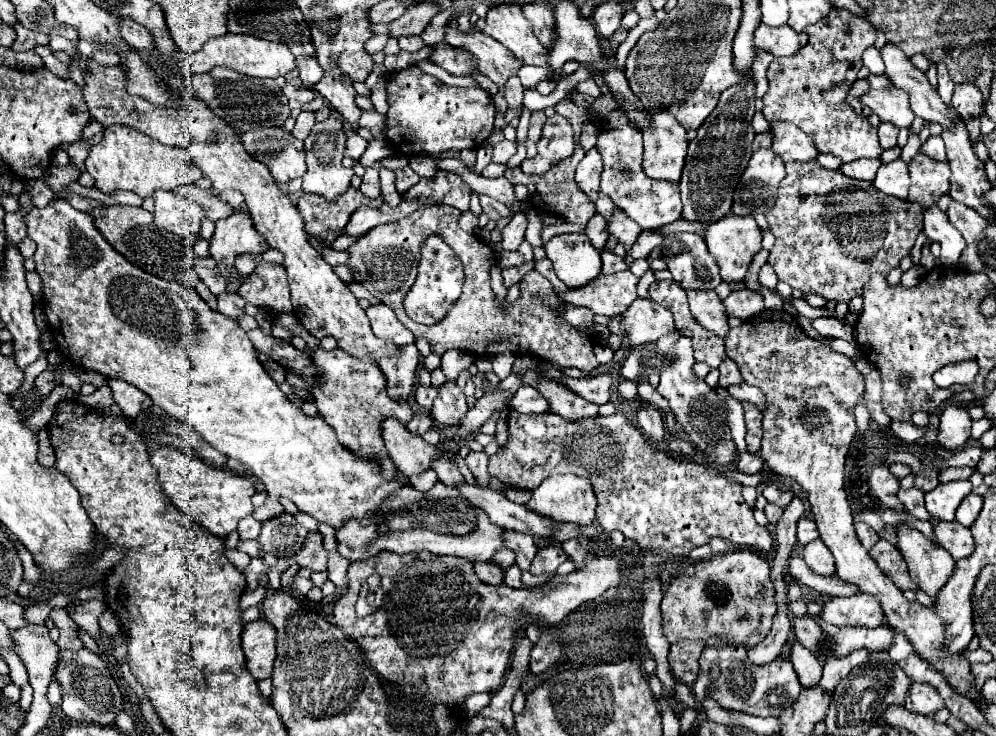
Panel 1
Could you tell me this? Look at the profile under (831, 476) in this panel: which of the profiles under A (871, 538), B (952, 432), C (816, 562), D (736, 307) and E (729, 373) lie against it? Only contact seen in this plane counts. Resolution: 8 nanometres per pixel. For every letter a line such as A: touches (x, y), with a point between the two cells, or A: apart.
A: touches (858, 539)
B: apart
C: touches (831, 553)
D: touches (754, 315)
E: touches (737, 367)

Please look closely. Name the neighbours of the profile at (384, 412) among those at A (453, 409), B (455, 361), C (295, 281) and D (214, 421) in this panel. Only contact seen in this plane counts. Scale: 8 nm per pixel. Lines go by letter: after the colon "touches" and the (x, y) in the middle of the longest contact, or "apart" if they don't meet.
A: apart
B: apart
C: touches (356, 356)
D: touches (358, 455)

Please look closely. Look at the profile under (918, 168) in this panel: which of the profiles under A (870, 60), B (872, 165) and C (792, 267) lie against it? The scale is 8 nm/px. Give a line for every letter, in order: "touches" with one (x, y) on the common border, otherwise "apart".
A: apart
B: apart
C: touches (917, 204)

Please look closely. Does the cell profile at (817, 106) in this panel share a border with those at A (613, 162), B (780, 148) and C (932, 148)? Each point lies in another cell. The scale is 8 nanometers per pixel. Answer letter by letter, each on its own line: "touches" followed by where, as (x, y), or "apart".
A: apart
B: touches (800, 129)
C: apart

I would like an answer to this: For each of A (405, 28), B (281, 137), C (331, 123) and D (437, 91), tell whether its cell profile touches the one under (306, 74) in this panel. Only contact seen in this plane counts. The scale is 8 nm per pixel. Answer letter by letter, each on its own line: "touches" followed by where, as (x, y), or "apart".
A: apart
B: apart
C: apart
D: apart

